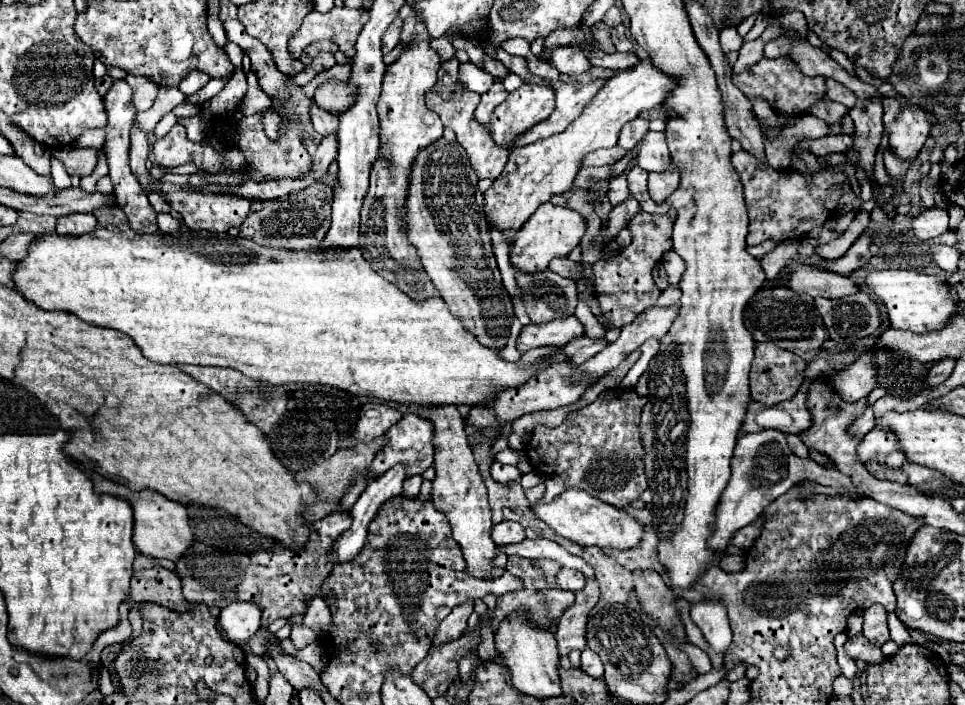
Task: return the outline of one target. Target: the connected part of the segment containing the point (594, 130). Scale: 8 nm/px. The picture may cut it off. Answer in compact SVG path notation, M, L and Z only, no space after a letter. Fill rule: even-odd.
M638 61L634 69L622 71L608 79L598 95L594 95L592 103L584 107L584 111L566 131L548 139L540 139L532 145L512 149L506 169L498 179L494 179L492 187L484 191L488 225L494 225L498 231L502 231L504 239L508 241L512 233L522 227L528 215L540 207L540 203L548 203L554 195L562 195L572 187L572 181L580 169L580 159L584 159L584 155L602 147L614 147L622 125L636 119L642 111L660 107L674 85L676 81L660 73L652 61Z

